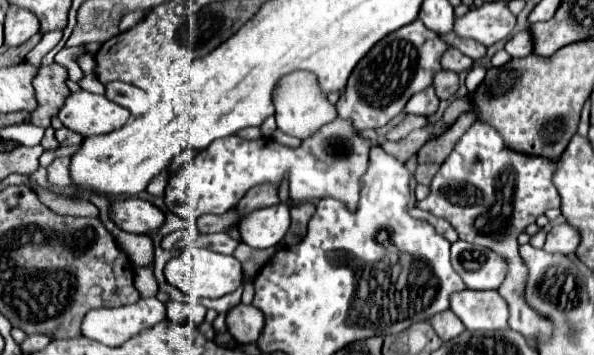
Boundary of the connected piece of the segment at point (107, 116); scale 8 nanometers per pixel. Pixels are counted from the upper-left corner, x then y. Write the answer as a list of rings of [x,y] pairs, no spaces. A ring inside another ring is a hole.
[[[85,90],[71,94],[59,112],[63,126],[83,138],[123,128],[129,118],[131,114],[127,108],[111,102],[107,96],[97,96]]]

